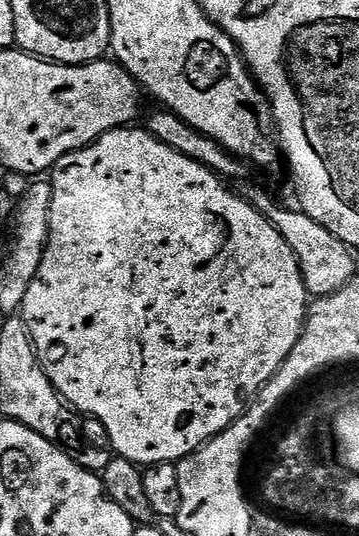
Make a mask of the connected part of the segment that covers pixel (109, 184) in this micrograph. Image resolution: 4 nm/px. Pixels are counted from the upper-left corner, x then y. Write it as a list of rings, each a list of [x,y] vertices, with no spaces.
[[[135,128],[109,131],[84,149],[67,153],[55,164],[49,177],[51,218],[47,250],[33,283],[29,283],[21,316],[45,375],[49,375],[60,397],[72,410],[80,414],[88,413],[103,424],[111,440],[110,448],[118,456],[132,461],[134,465],[146,467],[179,462],[228,429],[245,412],[255,394],[279,370],[281,363],[285,363],[302,335],[307,320],[309,294],[297,255],[293,255],[293,247],[285,243],[281,231],[277,231],[277,227],[273,227],[265,215],[257,212],[238,192],[230,193],[223,186],[226,184],[207,166],[173,151],[173,147],[165,147],[165,143],[148,133],[146,128]]]

